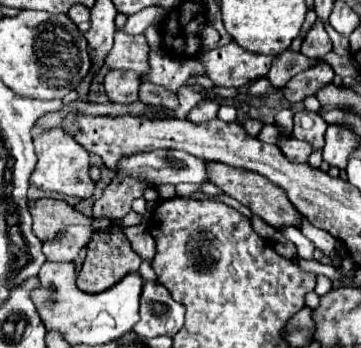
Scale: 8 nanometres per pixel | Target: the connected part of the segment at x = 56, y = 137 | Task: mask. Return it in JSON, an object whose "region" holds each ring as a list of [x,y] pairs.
{"region":[[[58,127],[42,131],[38,137],[34,137],[34,147],[38,155],[38,165],[32,175],[32,183],[42,191],[54,191],[78,199],[90,199],[94,195],[94,181],[90,179],[90,159],[88,151],[84,147],[78,147],[72,139],[66,139]]]}

